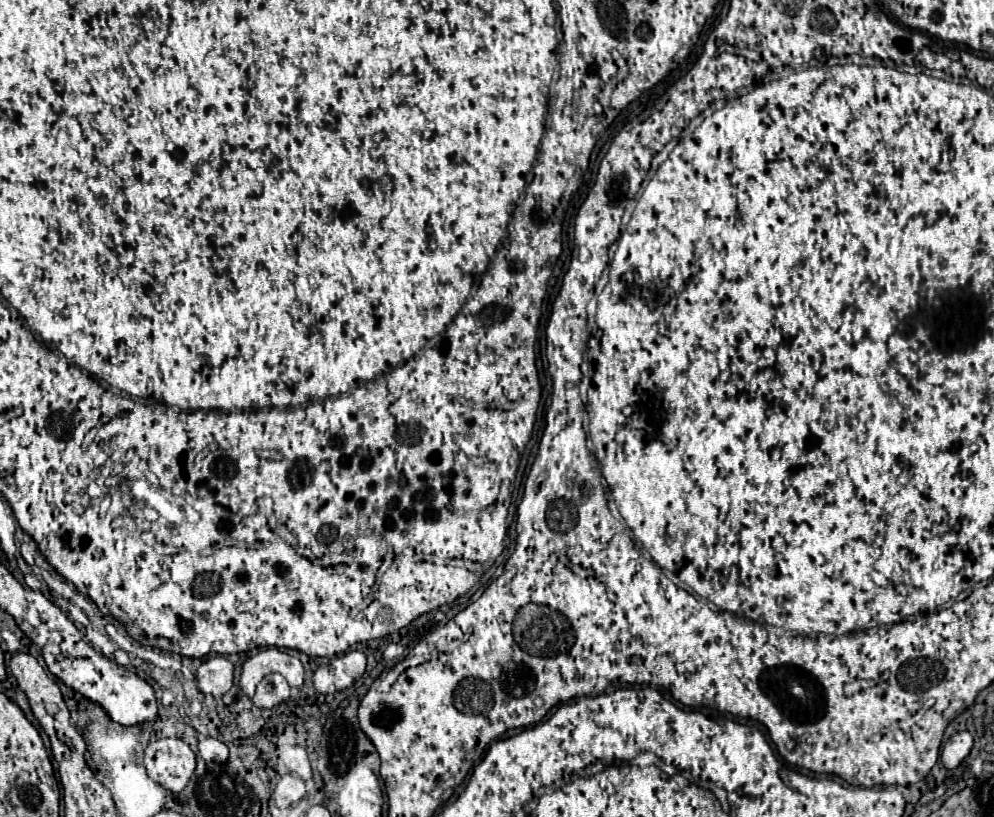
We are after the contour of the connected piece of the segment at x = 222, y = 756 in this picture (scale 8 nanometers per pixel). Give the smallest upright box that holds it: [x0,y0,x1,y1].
[198,738,228,762]

